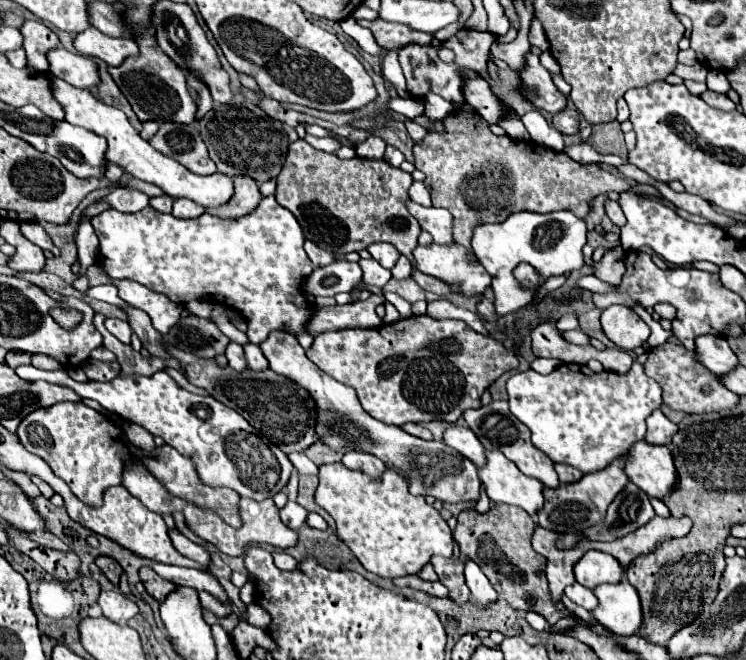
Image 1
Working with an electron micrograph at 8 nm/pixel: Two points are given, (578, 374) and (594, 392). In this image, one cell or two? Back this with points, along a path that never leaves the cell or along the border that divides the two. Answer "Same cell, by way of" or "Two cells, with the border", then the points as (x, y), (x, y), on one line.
Same cell, by way of (580, 388)

